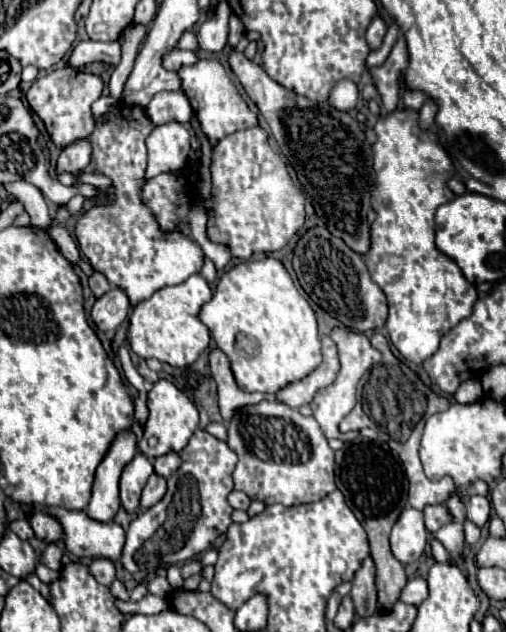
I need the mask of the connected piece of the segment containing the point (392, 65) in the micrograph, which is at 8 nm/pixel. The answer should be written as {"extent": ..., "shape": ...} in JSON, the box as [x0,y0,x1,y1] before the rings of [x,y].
{"extent":[367,44,409,112],"shape":[[[405,44],[395,46],[385,60],[385,64],[379,67],[367,66],[367,72],[371,74],[377,92],[381,96],[381,104],[387,112],[393,112],[399,102],[399,78],[405,72],[405,64],[409,64],[409,52],[405,52]]]}

